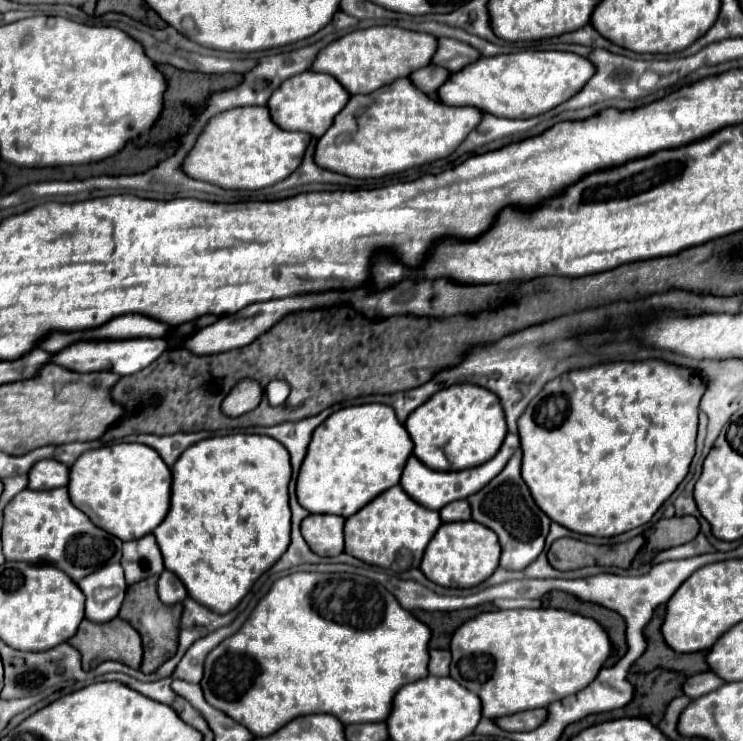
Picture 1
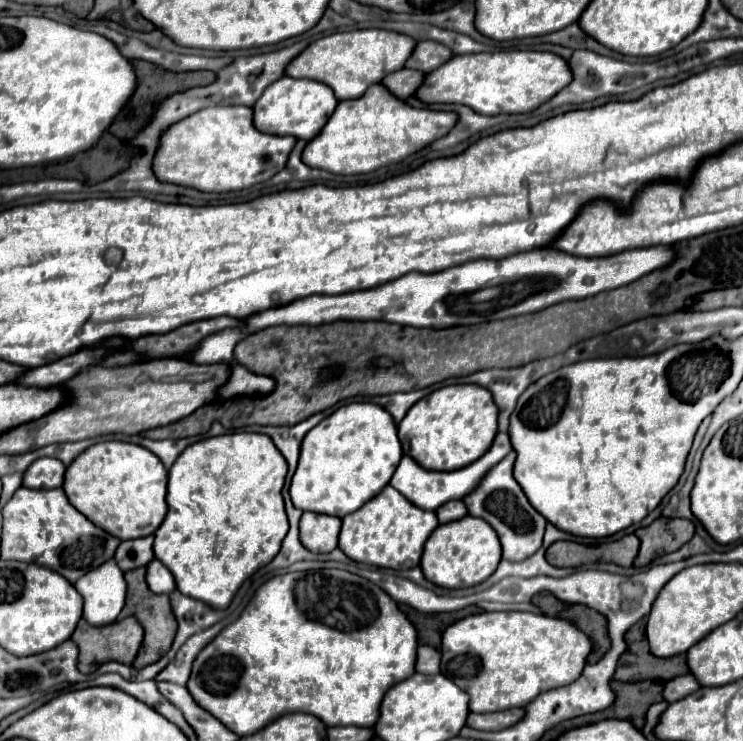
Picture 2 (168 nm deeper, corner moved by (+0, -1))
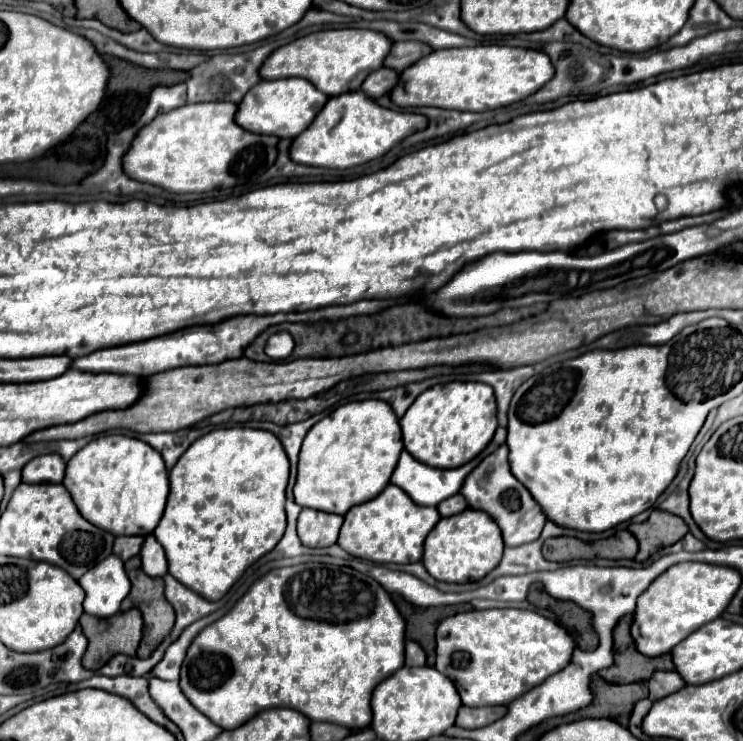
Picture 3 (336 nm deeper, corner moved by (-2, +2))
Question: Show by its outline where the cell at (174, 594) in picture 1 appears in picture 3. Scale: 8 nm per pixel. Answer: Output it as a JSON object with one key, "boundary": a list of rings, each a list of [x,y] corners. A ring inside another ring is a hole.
{"boundary":[[[148,535],[144,545],[142,545],[142,569],[150,577],[164,577],[168,573],[168,561],[164,555],[162,545],[154,539],[154,535]]]}

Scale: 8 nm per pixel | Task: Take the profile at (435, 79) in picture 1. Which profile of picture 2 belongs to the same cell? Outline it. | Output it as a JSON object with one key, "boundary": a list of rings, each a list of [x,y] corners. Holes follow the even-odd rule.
{"boundary":[[[402,68],[402,70],[396,70],[396,72],[388,74],[386,78],[382,78],[382,86],[386,86],[388,92],[394,94],[396,98],[406,100],[422,84],[422,78],[424,78],[424,74],[420,74],[418,70]]]}

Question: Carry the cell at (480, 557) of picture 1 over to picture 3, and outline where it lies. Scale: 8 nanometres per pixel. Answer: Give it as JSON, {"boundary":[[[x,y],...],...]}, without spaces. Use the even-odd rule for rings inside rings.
{"boundary":[[[466,509],[458,515],[444,517],[438,521],[438,525],[426,537],[422,563],[426,571],[438,581],[470,583],[480,581],[500,563],[502,549],[504,549],[502,533],[494,519],[490,519],[490,515],[486,515],[484,511]]]}

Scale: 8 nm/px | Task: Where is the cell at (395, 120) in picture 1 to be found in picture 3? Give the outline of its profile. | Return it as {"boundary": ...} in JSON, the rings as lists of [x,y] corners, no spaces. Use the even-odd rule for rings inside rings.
{"boundary":[[[352,91],[352,93],[344,93],[344,95],[328,99],[326,107],[322,107],[318,117],[314,119],[314,125],[310,125],[302,135],[298,135],[294,139],[294,143],[290,147],[290,157],[292,157],[292,161],[302,163],[302,165],[328,167],[328,169],[350,169],[350,167],[358,167],[368,161],[380,159],[392,147],[396,147],[402,139],[410,137],[412,133],[424,131],[426,127],[428,127],[428,117],[424,117],[424,115],[386,109],[386,107],[380,107],[374,99],[370,99],[364,91]]]}

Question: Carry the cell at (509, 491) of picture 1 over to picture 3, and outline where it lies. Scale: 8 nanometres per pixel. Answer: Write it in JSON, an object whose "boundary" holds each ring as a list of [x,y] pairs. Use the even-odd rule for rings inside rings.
{"boundary":[[[508,445],[498,447],[486,459],[482,459],[482,463],[466,477],[460,493],[466,497],[472,509],[486,511],[498,523],[506,547],[520,547],[532,543],[542,533],[546,515],[542,507],[534,501],[530,491],[512,475],[508,465]]]}

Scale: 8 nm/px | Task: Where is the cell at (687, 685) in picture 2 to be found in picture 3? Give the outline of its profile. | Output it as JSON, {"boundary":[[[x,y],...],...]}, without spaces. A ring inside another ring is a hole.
{"boundary":[[[656,671],[650,679],[650,701],[660,701],[670,693],[682,689],[686,681],[676,671]]]}

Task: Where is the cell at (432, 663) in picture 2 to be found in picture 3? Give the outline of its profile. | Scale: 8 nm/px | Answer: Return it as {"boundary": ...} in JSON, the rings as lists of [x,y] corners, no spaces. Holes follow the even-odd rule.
{"boundary":[[[406,641],[406,665],[408,667],[426,665],[426,653],[416,641]]]}

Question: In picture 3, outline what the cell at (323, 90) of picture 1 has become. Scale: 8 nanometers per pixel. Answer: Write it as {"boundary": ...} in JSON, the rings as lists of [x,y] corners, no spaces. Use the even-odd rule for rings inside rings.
{"boundary":[[[302,77],[260,81],[246,93],[242,103],[238,105],[236,119],[242,127],[246,127],[252,133],[266,133],[266,135],[276,135],[280,139],[286,137],[294,139],[296,135],[304,133],[310,127],[310,123],[326,105],[326,101],[328,97],[322,91],[318,91],[308,79]]]}

